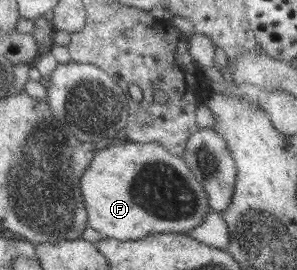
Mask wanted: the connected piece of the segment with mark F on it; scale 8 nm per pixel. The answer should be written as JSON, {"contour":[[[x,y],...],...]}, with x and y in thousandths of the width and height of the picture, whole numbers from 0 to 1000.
{"contour":[[[421,519],[401,541],[327,544],[266,659],[266,700],[293,793],[293,837],[343,878],[401,893],[455,893],[505,863],[633,859],[714,781],[687,700],[660,674],[613,581],[569,570],[549,541],[515,526],[478,533]]]}

